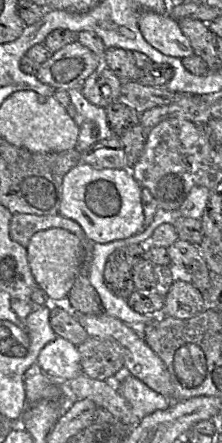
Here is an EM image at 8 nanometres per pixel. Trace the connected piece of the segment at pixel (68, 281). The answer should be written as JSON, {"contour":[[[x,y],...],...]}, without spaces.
{"contour":[[[50,228],[35,233],[26,250],[37,285],[46,292],[52,304],[65,303],[70,289],[81,275],[83,247],[79,238],[68,230]]]}

